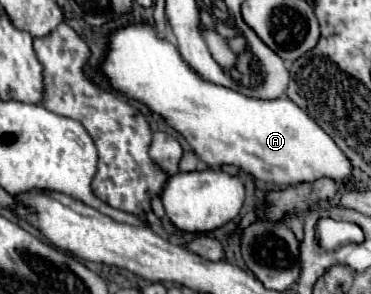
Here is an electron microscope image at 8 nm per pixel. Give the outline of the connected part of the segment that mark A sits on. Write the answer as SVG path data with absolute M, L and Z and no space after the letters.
M132 23L110 31L106 57L100 69L114 91L134 101L140 101L152 113L160 115L190 143L192 151L208 165L234 165L244 173L256 177L258 181L272 185L294 185L302 181L314 181L318 177L332 177L336 181L344 181L352 171L350 161L344 157L338 145L320 129L314 119L308 117L306 111L302 111L286 95L276 97L274 101L262 101L202 79L182 59L178 49L168 39L158 37L156 27L150 23Z

